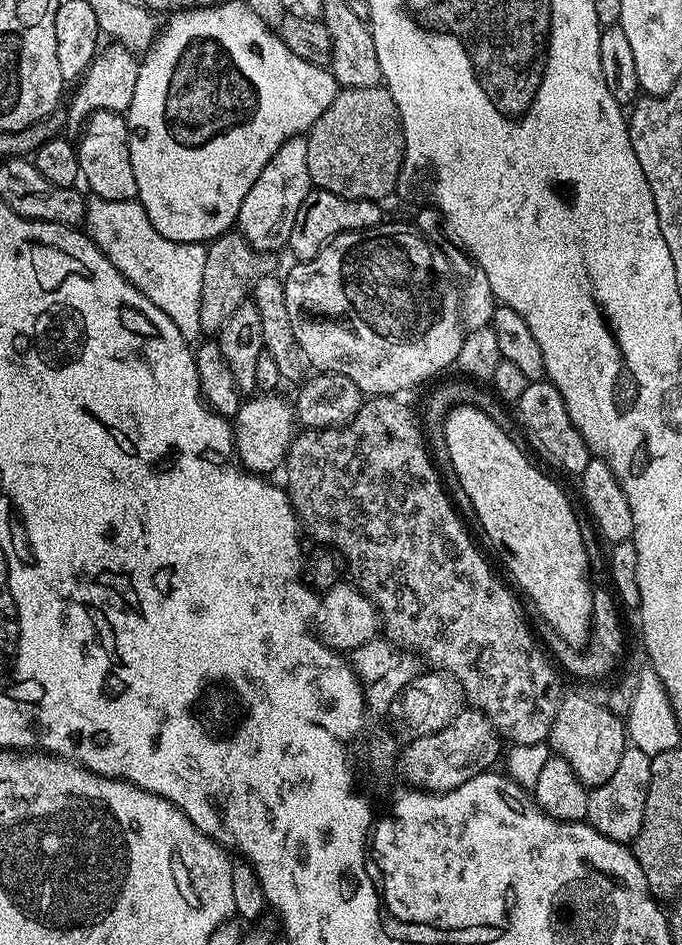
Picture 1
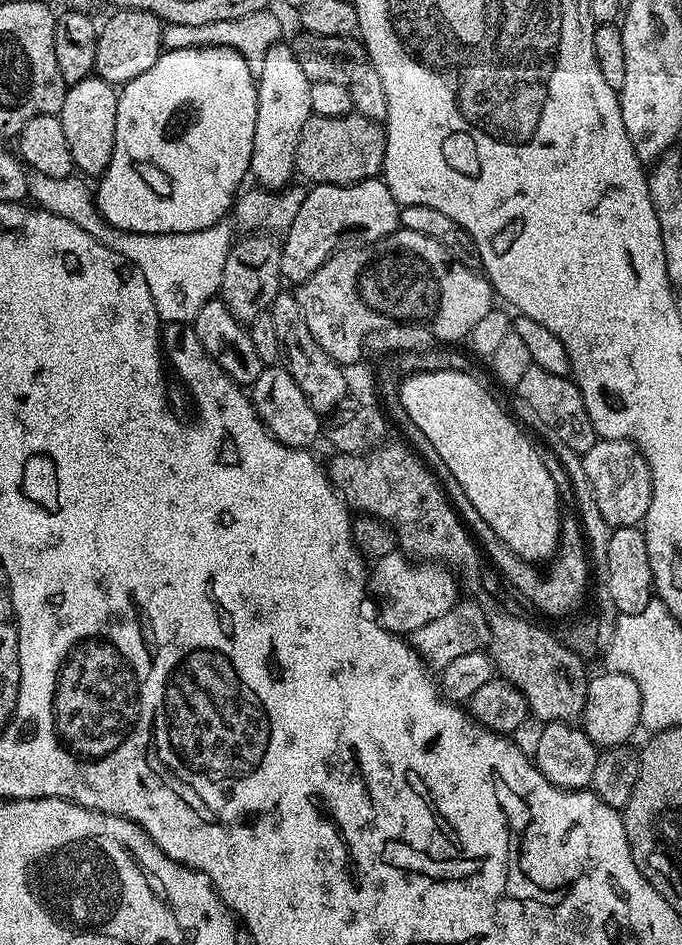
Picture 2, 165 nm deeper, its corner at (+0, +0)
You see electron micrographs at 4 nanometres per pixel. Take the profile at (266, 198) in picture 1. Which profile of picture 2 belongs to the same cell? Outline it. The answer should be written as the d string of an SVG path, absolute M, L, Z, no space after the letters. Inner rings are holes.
M277 42L263 49L258 60L258 79L256 93L258 94L258 114L254 124L254 142L252 143L251 179L258 182L259 187L269 190L279 190L293 183L292 176L297 175L296 151L298 138L302 138L302 126L313 116L312 110L312 81L306 78L302 66L298 66L298 58L294 58L291 47L287 43Z

